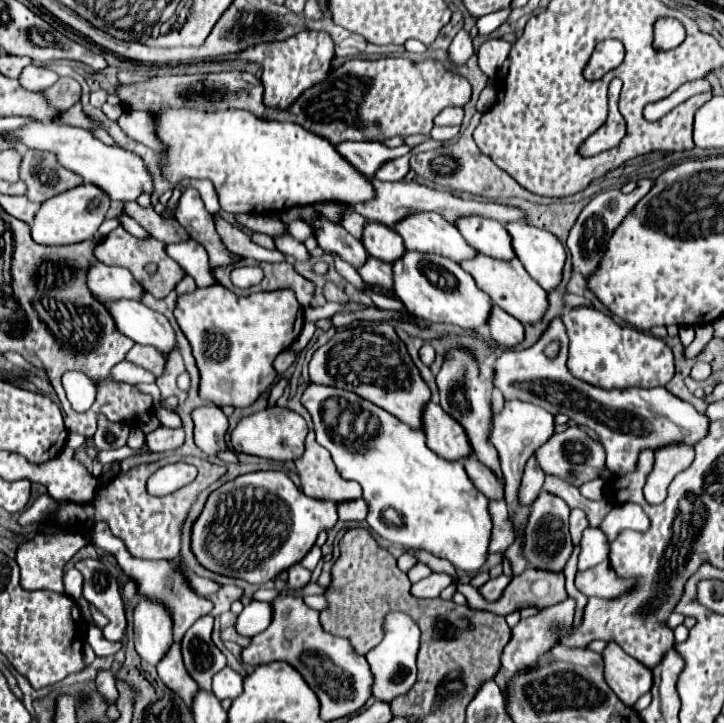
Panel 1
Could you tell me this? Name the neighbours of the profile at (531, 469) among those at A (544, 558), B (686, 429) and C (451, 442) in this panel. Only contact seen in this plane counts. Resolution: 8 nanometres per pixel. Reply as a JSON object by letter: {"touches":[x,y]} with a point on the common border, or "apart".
{"A":{"touches":[535,497]},"B":"apart","C":"apart"}

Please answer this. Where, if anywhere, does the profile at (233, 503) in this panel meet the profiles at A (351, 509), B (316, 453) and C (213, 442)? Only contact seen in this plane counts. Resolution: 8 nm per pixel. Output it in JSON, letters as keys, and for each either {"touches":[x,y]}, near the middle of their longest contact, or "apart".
{"A":{"touches":[337,511]},"B":{"touches":[315,497]},"C":"apart"}

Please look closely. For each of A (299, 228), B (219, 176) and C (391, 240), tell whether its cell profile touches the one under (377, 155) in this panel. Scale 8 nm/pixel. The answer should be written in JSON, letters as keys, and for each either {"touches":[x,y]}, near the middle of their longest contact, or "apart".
{"A":"apart","B":{"touches":[350,162]},"C":"apart"}

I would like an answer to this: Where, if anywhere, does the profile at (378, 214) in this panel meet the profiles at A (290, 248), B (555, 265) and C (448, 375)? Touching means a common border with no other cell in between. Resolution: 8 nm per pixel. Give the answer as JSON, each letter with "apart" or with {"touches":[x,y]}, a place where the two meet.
{"A":"apart","B":{"touches":[515,221]},"C":"apart"}

